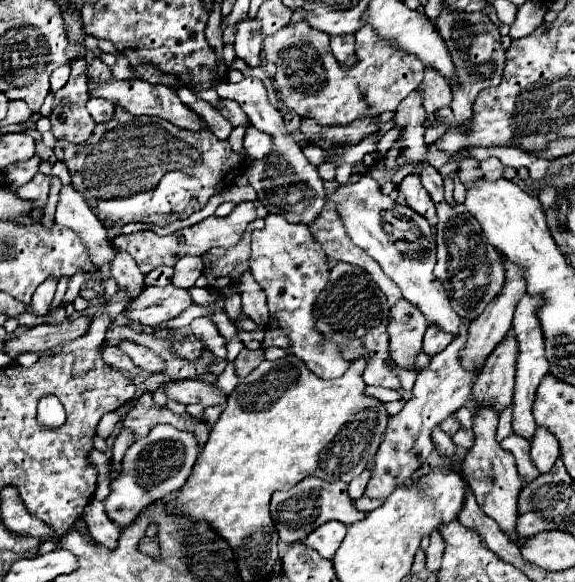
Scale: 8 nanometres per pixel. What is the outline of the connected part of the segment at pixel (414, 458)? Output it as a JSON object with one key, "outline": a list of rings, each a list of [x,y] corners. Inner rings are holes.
{"outline":[[[468,321],[462,323],[460,335],[432,359],[428,365],[428,371],[420,371],[416,385],[414,385],[414,397],[404,405],[404,409],[388,419],[388,431],[384,433],[384,441],[380,445],[380,451],[376,453],[376,465],[372,469],[372,479],[364,491],[366,497],[380,497],[386,499],[396,487],[406,485],[412,477],[412,473],[422,467],[424,459],[432,453],[432,429],[440,425],[448,415],[464,407],[472,399],[472,385],[476,381],[478,371],[466,371],[460,365],[460,349],[466,345],[468,337]]]}

